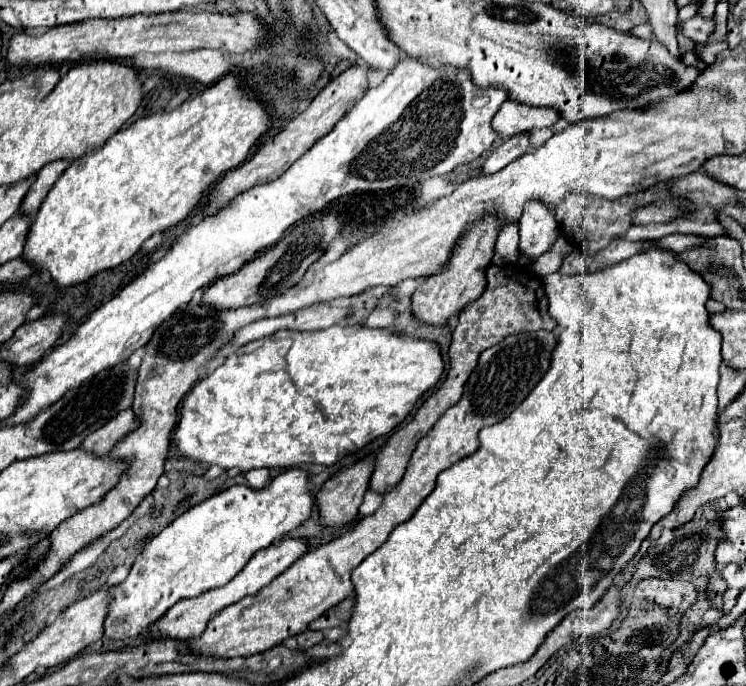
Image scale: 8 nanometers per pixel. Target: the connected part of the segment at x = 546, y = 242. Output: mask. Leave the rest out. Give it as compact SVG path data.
M527 202L527 206L523 206L523 218L519 220L519 252L527 254L533 262L555 244L557 228L551 208L543 206L543 202Z

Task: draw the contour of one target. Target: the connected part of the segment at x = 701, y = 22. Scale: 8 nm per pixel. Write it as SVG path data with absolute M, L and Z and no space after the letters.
M693 16L691 20L681 24L681 32L697 42L707 42L711 38L711 34L715 32L715 22L713 18L701 18L701 16Z

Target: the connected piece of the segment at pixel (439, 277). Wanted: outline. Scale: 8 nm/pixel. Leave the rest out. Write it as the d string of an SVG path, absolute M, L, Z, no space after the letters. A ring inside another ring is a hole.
M483 218L483 222L475 222L471 230L463 238L459 238L459 246L455 246L455 254L451 254L451 262L447 262L447 270L439 274L427 276L413 294L413 314L421 324L445 324L449 318L463 310L469 302L477 300L485 290L485 270L491 264L495 242L501 226L495 218Z

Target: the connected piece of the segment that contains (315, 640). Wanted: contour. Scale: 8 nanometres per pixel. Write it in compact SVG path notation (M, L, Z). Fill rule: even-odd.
M303 630L301 634L295 636L295 640L297 640L299 648L305 650L305 648L311 648L311 646L319 644L323 640L323 634L321 632L313 632L313 630Z

